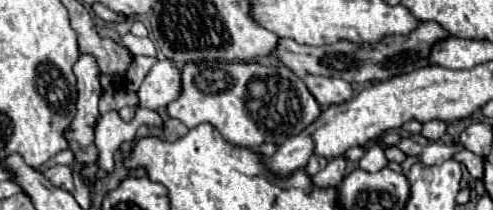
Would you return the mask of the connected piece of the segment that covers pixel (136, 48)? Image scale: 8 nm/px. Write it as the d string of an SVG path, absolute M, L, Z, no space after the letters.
M124 34L122 44L134 54L134 56L156 56L154 42L150 38L138 38L134 34Z

